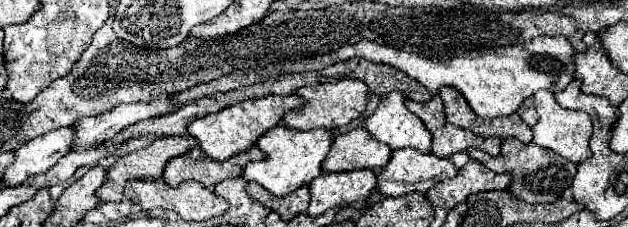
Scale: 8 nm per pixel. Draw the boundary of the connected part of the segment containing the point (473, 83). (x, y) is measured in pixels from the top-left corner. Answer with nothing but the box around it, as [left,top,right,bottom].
[283,37,574,119]

